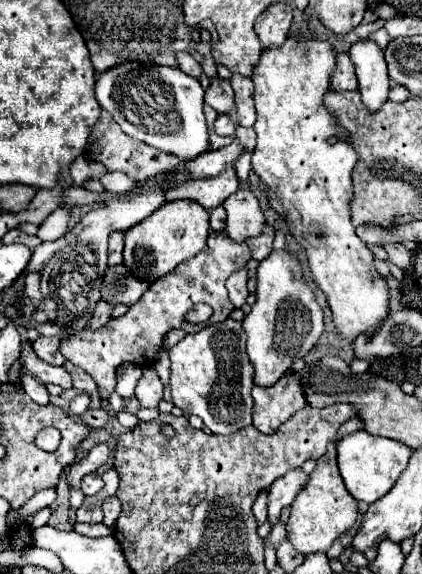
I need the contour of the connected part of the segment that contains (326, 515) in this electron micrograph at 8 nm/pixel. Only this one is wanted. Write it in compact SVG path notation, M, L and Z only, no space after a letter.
M330 444L328 452L316 460L316 468L310 474L308 484L292 502L292 514L286 524L288 542L302 556L308 556L310 552L328 552L334 540L346 534L354 526L356 518L358 518L358 504L356 500L352 500L352 496L348 496L340 480L336 464L336 444Z

